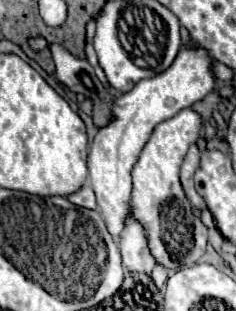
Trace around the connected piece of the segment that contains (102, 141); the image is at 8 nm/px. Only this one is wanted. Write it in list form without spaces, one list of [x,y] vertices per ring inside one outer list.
[[[188,41],[182,45],[176,61],[160,75],[152,79],[140,81],[132,91],[124,93],[114,101],[114,121],[100,129],[90,145],[90,161],[88,161],[88,177],[90,185],[96,193],[96,201],[100,205],[100,213],[106,219],[108,231],[118,241],[120,231],[124,227],[124,217],[128,215],[128,199],[132,193],[132,177],[130,171],[138,161],[142,147],[146,145],[152,129],[170,117],[174,117],[180,109],[192,107],[196,101],[206,97],[214,89],[214,63],[216,59],[204,47],[194,47],[196,43]]]

